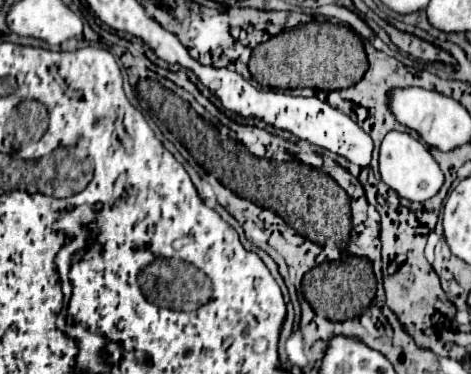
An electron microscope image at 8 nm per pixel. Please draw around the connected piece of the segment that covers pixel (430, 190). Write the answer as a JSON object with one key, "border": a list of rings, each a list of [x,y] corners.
{"border":[[[389,131],[385,135],[379,149],[379,171],[381,171],[381,179],[391,189],[395,189],[401,197],[419,203],[437,195],[437,191],[445,181],[443,171],[439,169],[437,161],[431,157],[427,147],[421,141],[413,139],[409,133],[399,133],[399,131]]]}

